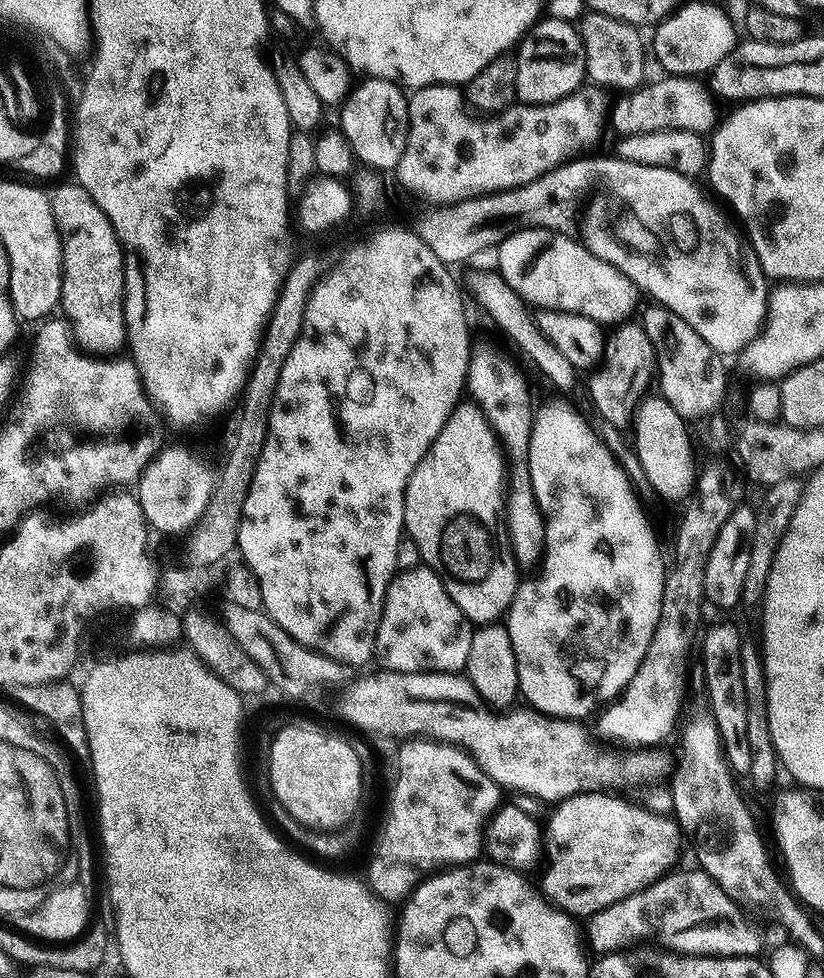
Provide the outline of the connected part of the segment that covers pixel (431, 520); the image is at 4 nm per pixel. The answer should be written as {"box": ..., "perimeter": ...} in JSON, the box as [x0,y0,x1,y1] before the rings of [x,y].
{"box":[404,402,522,626],"perimeter":[[[461,402],[456,405],[455,410],[450,414],[450,418],[442,426],[438,438],[434,438],[434,442],[426,450],[426,454],[420,459],[418,466],[414,466],[414,474],[410,474],[410,478],[406,482],[406,490],[404,491],[404,532],[407,539],[408,536],[412,539],[417,554],[424,559],[421,561],[431,568],[433,572],[439,574],[450,594],[450,598],[454,598],[458,610],[462,610],[464,619],[476,626],[499,621],[512,607],[512,599],[516,597],[516,590],[522,583],[522,576],[519,576],[521,573],[518,571],[516,558],[512,555],[509,545],[506,543],[506,520],[502,515],[505,508],[506,457],[500,447],[500,442],[496,438],[496,433],[492,431],[492,427],[489,426],[487,418],[482,414],[480,407],[471,402]]]}

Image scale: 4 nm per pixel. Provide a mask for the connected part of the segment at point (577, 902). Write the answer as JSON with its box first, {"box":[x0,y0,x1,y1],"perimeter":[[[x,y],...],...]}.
{"box":[542,791,682,918],"perimeter":[[[607,791],[581,792],[578,796],[570,796],[566,800],[559,801],[556,808],[546,820],[546,864],[548,860],[548,870],[544,874],[544,884],[542,891],[557,908],[563,908],[565,912],[573,917],[590,918],[594,913],[601,912],[603,908],[609,908],[614,902],[624,900],[628,896],[633,896],[635,892],[641,892],[644,888],[649,888],[652,883],[659,880],[661,876],[667,876],[669,872],[677,867],[676,859],[680,856],[680,833],[682,828],[671,815],[660,815],[649,810],[647,807],[639,808],[636,804],[627,804],[624,800],[619,800],[619,795],[609,794]]]}

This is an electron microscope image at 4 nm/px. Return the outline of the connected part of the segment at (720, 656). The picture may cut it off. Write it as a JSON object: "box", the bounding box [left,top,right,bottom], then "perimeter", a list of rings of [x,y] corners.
{"box":[698,624,750,777],"perimeter":[[[716,624],[704,636],[704,641],[699,641],[698,656],[704,659],[704,684],[708,687],[708,704],[712,721],[720,735],[720,747],[724,750],[724,759],[728,767],[737,777],[747,777],[750,770],[750,737],[746,726],[746,690],[742,682],[742,662],[740,661],[740,646],[742,637],[740,632],[732,624]]]}

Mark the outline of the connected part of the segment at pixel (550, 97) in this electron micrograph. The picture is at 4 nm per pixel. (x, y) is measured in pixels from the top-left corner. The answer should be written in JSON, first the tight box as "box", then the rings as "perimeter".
{"box":[516,18,588,104],"perimeter":[[[544,18],[521,39],[516,58],[516,94],[525,104],[549,104],[585,83],[588,67],[577,25],[571,20]]]}

